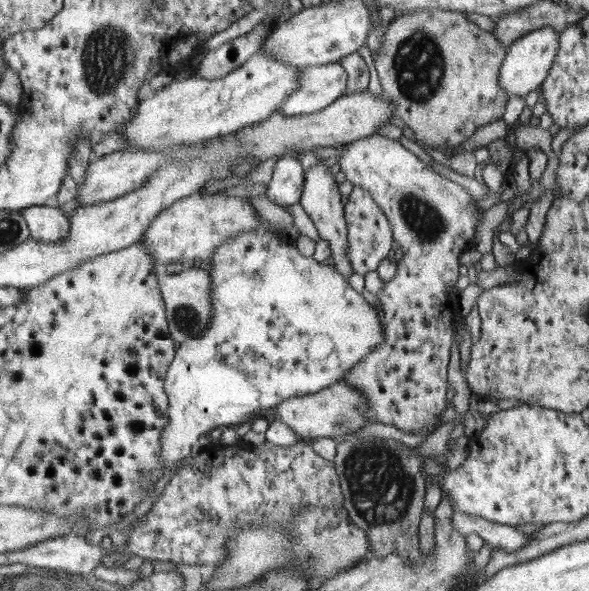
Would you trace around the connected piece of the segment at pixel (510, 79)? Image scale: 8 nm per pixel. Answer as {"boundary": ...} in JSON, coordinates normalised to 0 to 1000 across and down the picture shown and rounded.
{"boundary":[[[939,46],[908,49],[908,52],[883,63],[862,78],[856,107],[851,108],[847,144],[857,151],[864,164],[895,164],[924,140],[932,127],[932,115],[939,113],[939,102],[946,100],[949,85],[949,52]]]}

